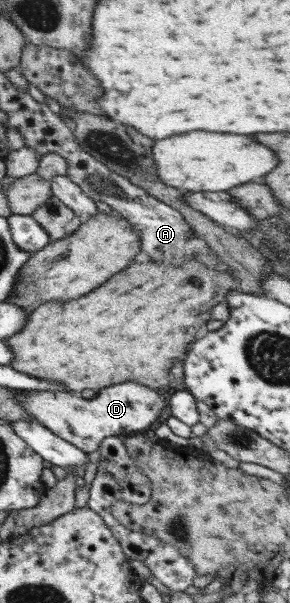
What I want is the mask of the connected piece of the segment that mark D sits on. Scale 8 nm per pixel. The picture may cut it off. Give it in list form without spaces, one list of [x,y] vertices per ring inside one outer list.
[[[125,382],[125,384],[117,384],[117,386],[109,386],[109,388],[105,388],[103,392],[99,392],[99,394],[92,399],[85,399],[83,397],[77,398],[77,396],[73,396],[71,392],[61,392],[61,391],[22,391],[17,390],[20,392],[20,395],[18,396],[18,400],[20,400],[20,405],[25,409],[25,412],[28,412],[30,416],[32,416],[33,420],[39,421],[45,428],[48,428],[53,434],[56,434],[57,436],[63,437],[67,442],[73,443],[77,448],[80,448],[83,452],[95,452],[95,450],[100,449],[100,444],[102,443],[102,440],[104,438],[107,438],[108,436],[124,436],[129,435],[131,432],[135,431],[143,431],[148,426],[151,426],[155,420],[157,420],[157,417],[161,414],[161,410],[163,410],[163,407],[167,404],[167,400],[165,399],[165,395],[159,391],[159,388],[149,388],[148,386],[145,386],[144,384],[139,384],[138,382]]]

